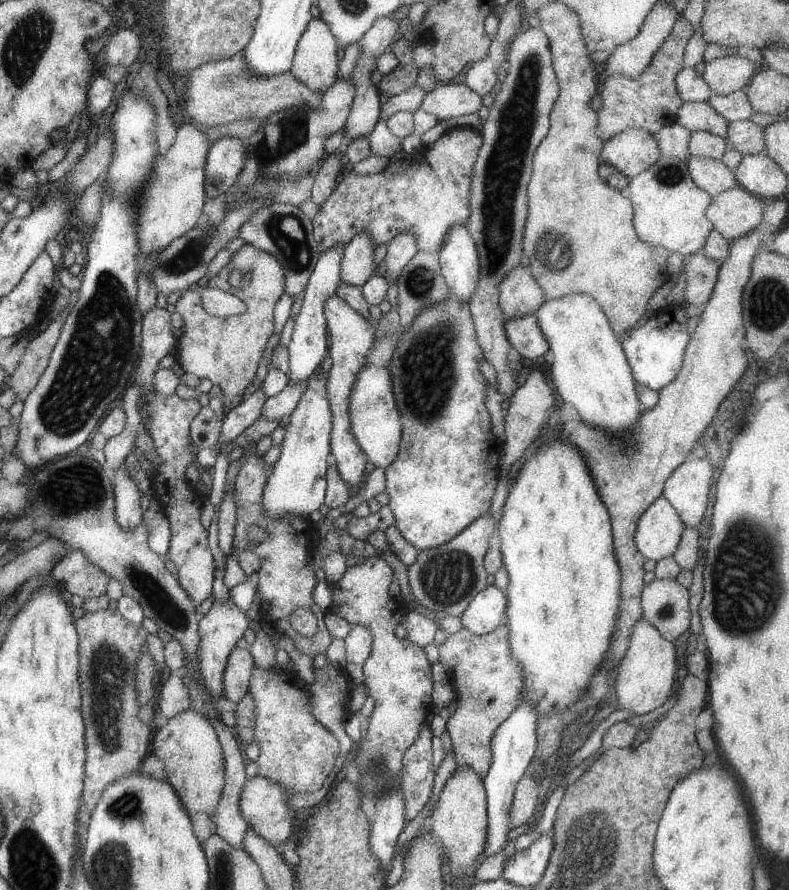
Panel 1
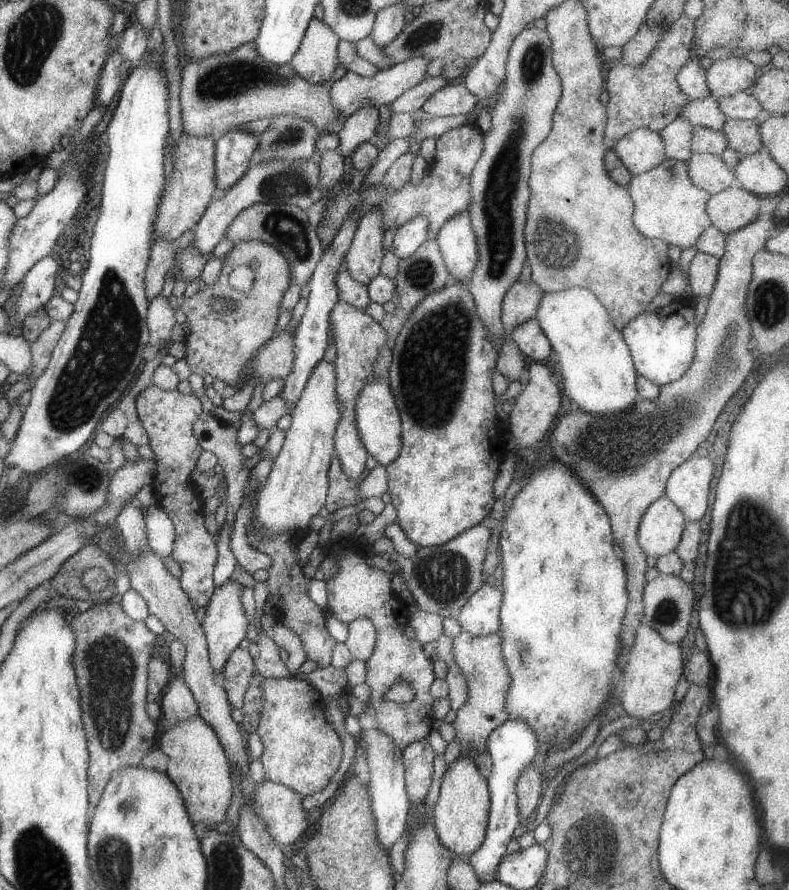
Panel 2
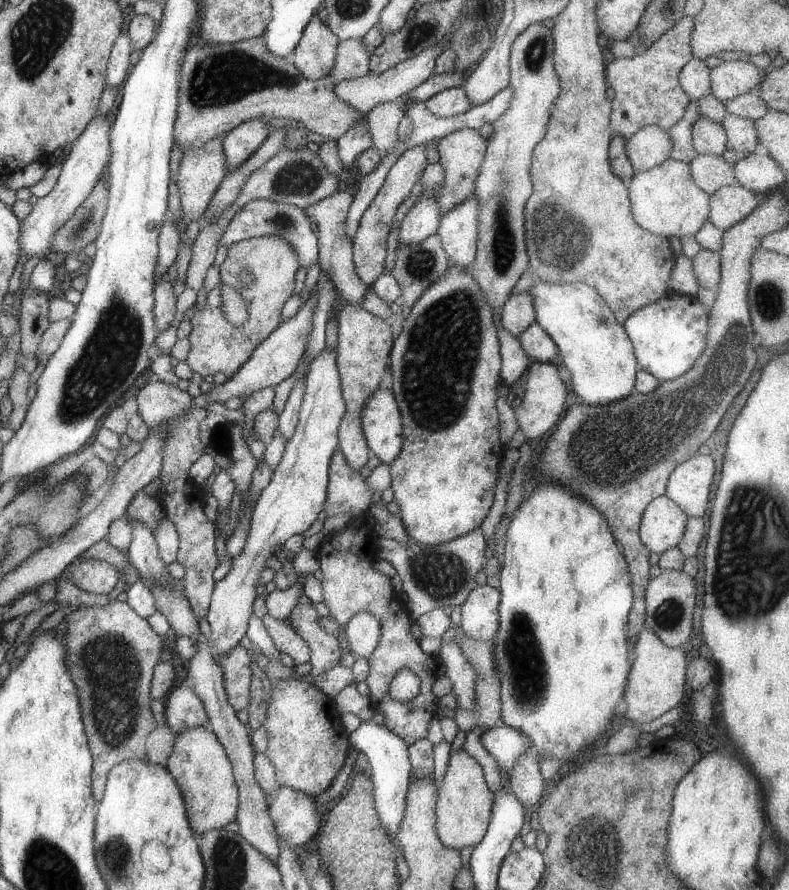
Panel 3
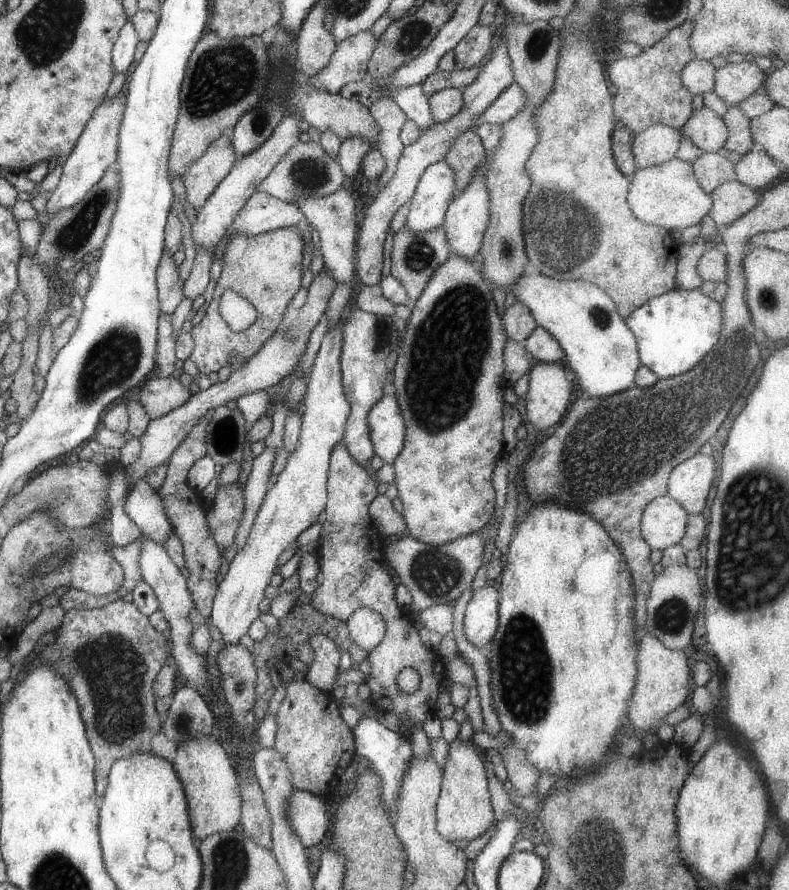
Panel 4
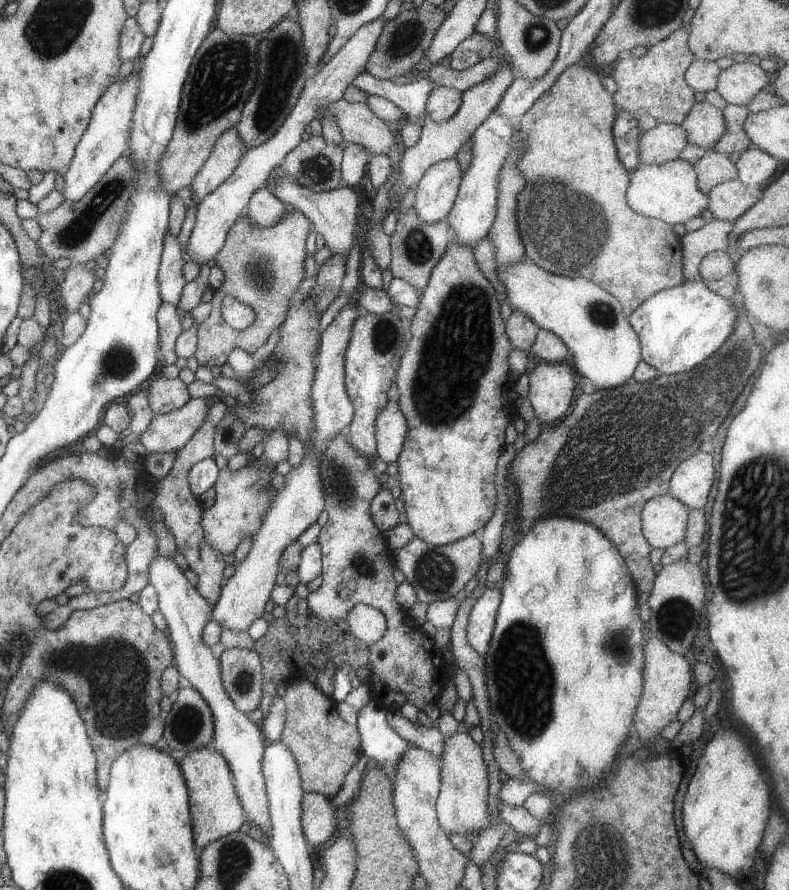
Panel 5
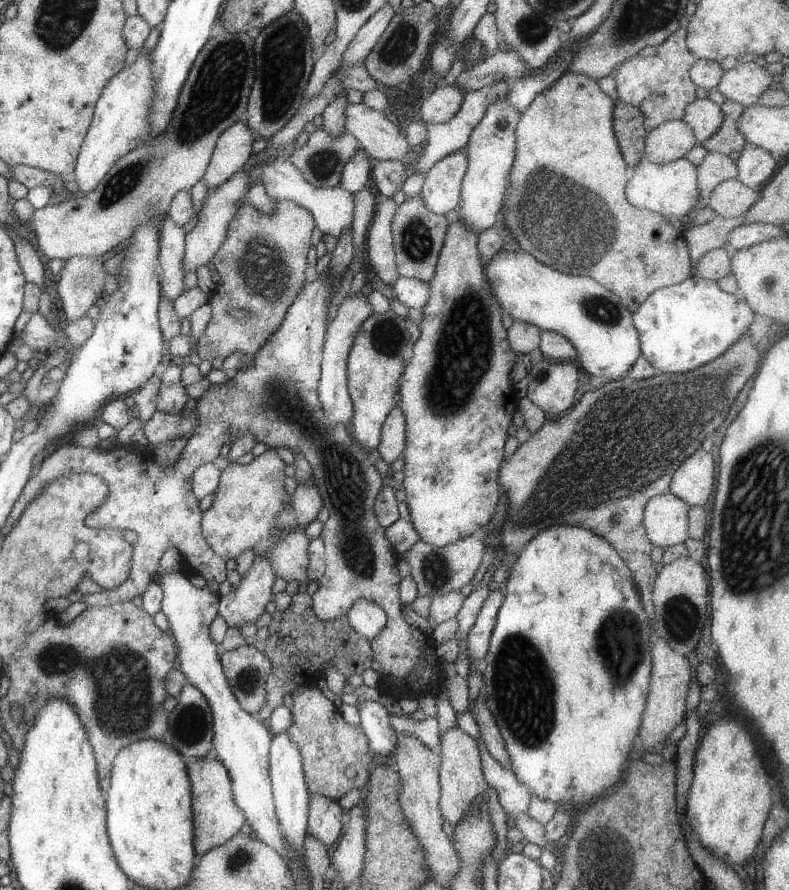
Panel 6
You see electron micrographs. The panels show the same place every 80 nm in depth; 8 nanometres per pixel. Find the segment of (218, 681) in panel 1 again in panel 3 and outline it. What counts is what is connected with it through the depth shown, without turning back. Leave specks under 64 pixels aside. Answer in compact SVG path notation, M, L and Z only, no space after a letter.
M324 344L324 348L321 349L309 362L308 362L308 370L307 372L305 372L305 380L304 380L304 391L302 394L302 399L300 402L300 407L298 410L298 421L296 424L296 427L294 428L293 434L290 436L290 439L284 444L284 452L282 455L282 458L279 462L279 464L277 464L277 467L275 468L275 470L273 470L273 472L271 473L271 477L270 477L270 481L267 484L267 486L265 486L259 493L257 499L256 499L256 503L253 507L253 511L251 512L251 518L250 518L250 525L249 525L249 530L248 533L246 535L246 539L245 539L245 543L243 545L243 548L241 550L241 552L239 552L239 554L236 554L235 556L233 556L231 558L231 564L230 564L230 568L228 570L228 572L226 572L226 575L224 578L221 578L221 580L217 581L214 583L214 587L210 596L210 603L208 604L208 609L207 609L207 614L206 614L206 621L208 622L209 626L210 626L210 640L213 641L213 644L215 644L215 648L216 651L218 653L218 655L226 653L228 650L231 650L233 648L233 646L239 644L239 640L241 640L241 637L244 636L245 634L245 629L247 628L248 625L248 618L250 617L252 613L252 609L251 609L251 604L253 604L253 600L255 600L255 597L257 596L257 592L255 591L255 587L262 583L261 582L261 578L263 575L260 575L259 572L261 572L261 570L263 570L265 567L265 562L267 562L267 558L269 558L270 556L275 556L274 551L276 550L276 547L279 547L280 545L282 546L283 542L285 542L285 540L287 540L287 538L291 538L291 536L293 536L293 534L299 534L304 530L307 530L309 528L309 526L311 526L311 523L313 522L313 520L315 520L317 518L317 514L319 514L319 512L321 512L321 510L324 510L324 502L326 499L326 484L328 483L328 466L330 463L330 456L336 451L337 449L337 445L338 445L338 426L341 420L341 417L343 416L343 413L345 412L345 403L343 400L343 397L341 396L341 389L340 389L340 378L339 378L339 373L337 372L337 367L336 367L336 348L335 349L325 349L325 344Z

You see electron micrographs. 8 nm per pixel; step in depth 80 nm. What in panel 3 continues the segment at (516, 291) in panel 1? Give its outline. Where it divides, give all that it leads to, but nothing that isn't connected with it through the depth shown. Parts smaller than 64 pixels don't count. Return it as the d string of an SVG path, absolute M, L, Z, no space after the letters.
M524 291L506 298L499 310L497 320L509 334L517 338L530 324L536 321L531 295Z

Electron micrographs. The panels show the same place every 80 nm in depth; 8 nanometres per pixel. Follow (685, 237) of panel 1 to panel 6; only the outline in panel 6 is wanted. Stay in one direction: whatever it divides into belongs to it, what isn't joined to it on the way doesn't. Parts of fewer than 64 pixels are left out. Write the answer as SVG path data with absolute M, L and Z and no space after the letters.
M684 156L668 163L655 164L641 159L632 169L625 183L626 199L637 208L682 220L692 214L691 207L698 200L696 187L696 166L693 166Z

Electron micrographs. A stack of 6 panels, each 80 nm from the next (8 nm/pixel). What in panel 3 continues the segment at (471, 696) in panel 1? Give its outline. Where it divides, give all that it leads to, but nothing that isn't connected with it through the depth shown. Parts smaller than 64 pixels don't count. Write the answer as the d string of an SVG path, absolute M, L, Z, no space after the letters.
M467 635L461 638L460 649L463 656L467 659L467 662L471 664L476 674L475 679L475 692L474 701L475 708L473 710L459 709L454 710L454 722L457 725L458 730L462 730L465 734L471 730L471 728L481 728L482 733L487 729L493 728L499 724L500 718L500 698L499 698L499 685L500 680L496 673L496 667L494 666L494 660L492 659L493 644L491 641L474 641Z

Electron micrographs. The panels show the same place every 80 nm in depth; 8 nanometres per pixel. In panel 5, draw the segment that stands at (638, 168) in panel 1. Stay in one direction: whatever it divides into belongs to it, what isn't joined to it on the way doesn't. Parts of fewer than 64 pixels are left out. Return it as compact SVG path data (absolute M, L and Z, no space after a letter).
M661 123L642 131L638 140L638 162L660 165L678 158L687 144L681 125Z

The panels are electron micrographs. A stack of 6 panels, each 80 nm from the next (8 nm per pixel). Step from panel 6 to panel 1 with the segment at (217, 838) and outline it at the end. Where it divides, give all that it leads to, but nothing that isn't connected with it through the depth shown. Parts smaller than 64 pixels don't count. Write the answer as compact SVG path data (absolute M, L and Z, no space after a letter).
M191 709L171 716L160 728L153 729L153 756L163 762L166 782L175 790L186 814L211 814L223 788L223 756L221 746L209 722Z

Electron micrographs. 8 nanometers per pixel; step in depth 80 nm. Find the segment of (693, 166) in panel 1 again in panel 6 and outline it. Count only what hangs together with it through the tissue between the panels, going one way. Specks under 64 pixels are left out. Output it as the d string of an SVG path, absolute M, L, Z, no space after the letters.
M705 153L703 160L696 166L696 187L698 200L705 205L710 192L727 179L735 179L735 161L721 153Z

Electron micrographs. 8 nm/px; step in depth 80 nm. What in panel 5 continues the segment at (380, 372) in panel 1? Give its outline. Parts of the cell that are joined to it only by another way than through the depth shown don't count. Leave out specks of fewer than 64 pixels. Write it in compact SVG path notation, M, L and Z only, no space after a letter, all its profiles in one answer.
M387 401L377 413L374 433L377 456L387 464L396 462L406 435L405 417L400 413L398 402Z

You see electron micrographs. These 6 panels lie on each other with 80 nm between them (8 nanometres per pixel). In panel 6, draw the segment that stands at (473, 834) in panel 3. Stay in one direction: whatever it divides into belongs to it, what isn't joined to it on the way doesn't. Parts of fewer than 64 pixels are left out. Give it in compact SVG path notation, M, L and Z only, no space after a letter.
M449 727L439 735L438 753L440 755L440 797L438 807L443 820L454 825L472 802L485 794L487 786L480 763L479 749L476 740L459 727Z

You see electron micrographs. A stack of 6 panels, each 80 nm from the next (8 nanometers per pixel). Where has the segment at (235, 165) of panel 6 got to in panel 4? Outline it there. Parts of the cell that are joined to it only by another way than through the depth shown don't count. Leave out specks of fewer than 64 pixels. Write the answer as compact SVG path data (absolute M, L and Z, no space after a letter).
M225 133L213 140L205 152L186 168L181 180L187 201L196 212L232 169L237 158L230 137Z

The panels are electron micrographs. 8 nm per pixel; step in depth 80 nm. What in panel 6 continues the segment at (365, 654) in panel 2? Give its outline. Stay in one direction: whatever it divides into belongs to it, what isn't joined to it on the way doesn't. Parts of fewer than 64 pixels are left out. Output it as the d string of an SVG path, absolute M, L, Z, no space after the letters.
M361 597L352 601L345 616L358 635L365 635L368 640L373 638L386 623L385 611L375 603Z

